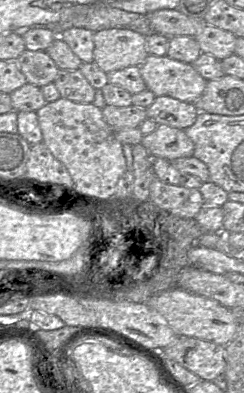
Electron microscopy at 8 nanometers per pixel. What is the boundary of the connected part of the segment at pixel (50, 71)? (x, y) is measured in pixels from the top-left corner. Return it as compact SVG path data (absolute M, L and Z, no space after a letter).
M25 50L16 60L26 81L37 87L54 83L58 67L46 51Z

